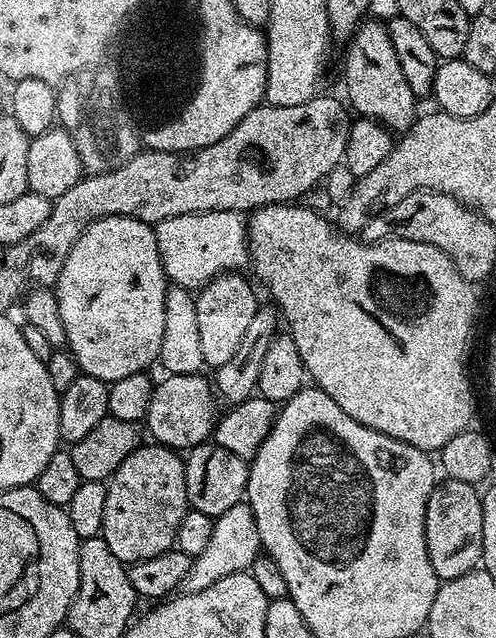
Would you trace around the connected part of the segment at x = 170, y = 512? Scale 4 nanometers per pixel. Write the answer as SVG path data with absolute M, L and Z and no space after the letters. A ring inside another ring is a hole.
M144 443L135 449L107 482L106 512L102 515L101 534L125 563L154 559L176 544L178 523L190 508L186 495L184 462L177 450L159 443Z

